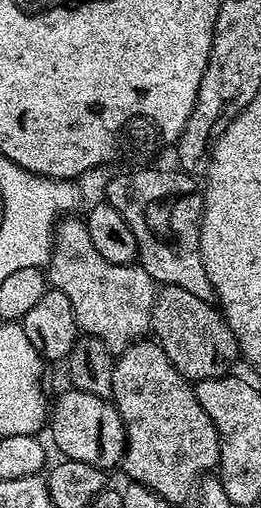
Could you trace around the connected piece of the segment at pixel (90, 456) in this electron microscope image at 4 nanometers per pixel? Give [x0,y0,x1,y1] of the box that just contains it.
[49,389,127,469]

